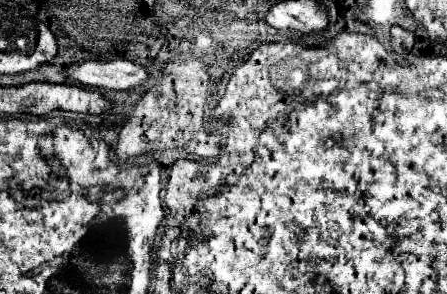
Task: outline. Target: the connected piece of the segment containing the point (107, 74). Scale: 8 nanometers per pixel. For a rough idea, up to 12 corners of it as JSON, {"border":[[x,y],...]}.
{"border":[[127,59],[79,61],[67,77],[113,91],[143,87],[149,73]]}

